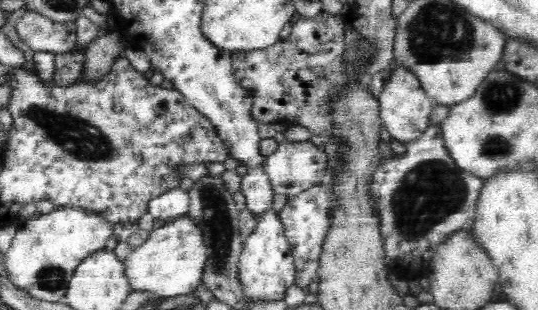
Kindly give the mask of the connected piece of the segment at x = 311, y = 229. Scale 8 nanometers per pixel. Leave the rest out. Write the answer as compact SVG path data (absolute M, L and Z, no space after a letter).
M319 184L288 195L288 201L279 215L283 219L283 225L295 258L294 282L302 288L309 286L313 276L317 274L321 244L325 238L325 232L327 232L328 196L326 195L326 186Z

